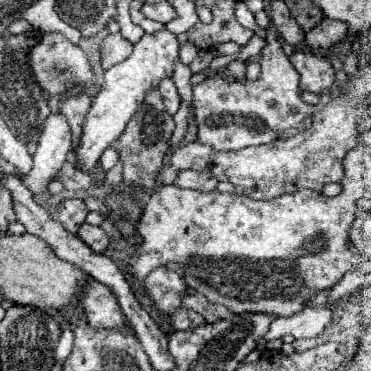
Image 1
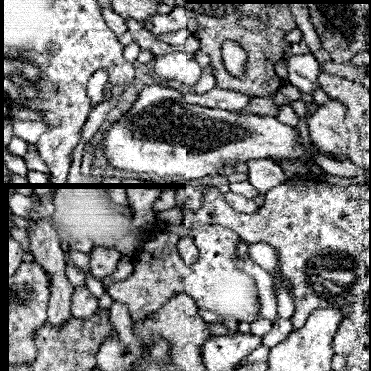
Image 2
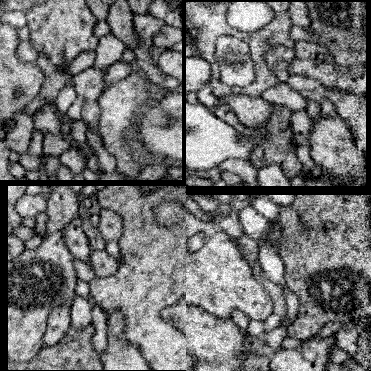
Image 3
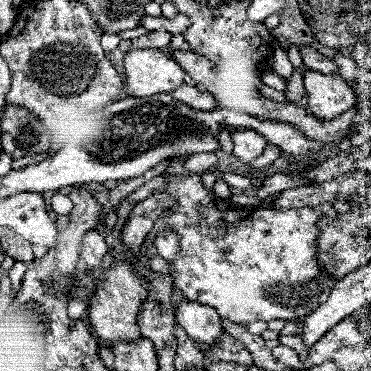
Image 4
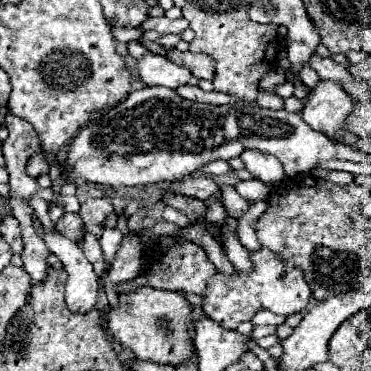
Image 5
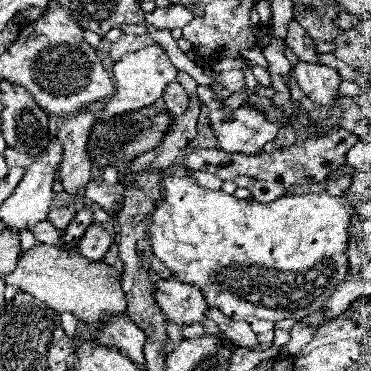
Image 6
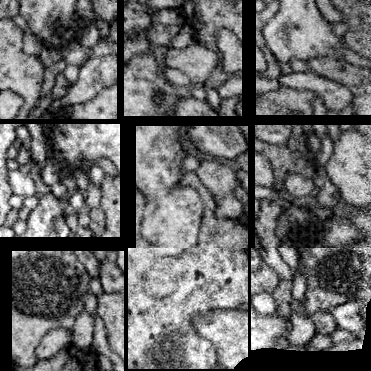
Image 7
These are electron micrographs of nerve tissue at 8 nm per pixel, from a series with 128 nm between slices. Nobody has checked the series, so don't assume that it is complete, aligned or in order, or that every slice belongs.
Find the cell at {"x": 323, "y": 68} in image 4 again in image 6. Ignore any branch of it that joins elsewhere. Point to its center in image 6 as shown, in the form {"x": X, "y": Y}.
{"x": 303, "y": 46}

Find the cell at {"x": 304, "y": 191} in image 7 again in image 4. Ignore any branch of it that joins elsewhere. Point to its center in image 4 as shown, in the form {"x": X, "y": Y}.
{"x": 248, "y": 144}

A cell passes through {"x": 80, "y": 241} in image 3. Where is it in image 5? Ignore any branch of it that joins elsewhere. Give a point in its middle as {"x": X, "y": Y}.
{"x": 70, "y": 225}

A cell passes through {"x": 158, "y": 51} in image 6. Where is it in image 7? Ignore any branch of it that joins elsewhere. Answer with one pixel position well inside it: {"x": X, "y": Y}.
{"x": 198, "y": 62}

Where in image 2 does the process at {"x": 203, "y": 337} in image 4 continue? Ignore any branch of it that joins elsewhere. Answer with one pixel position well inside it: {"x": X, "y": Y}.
{"x": 221, "y": 354}

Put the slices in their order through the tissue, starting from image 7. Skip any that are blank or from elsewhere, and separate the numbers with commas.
7, 3, 2, 5, 4, 6, 1

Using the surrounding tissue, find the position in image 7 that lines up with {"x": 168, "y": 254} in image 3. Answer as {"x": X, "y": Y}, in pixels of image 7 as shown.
{"x": 165, "y": 254}

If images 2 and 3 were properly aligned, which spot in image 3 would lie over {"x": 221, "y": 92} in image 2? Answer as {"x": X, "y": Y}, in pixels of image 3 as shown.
{"x": 217, "y": 91}

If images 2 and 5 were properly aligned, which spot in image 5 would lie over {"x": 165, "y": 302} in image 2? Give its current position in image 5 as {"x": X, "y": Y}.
{"x": 157, "y": 299}

